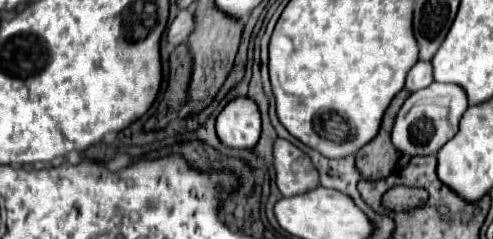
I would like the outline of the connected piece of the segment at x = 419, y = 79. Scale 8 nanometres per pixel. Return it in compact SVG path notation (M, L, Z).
M419 60L407 74L407 82L405 88L409 88L411 92L417 92L421 88L427 88L433 82L433 66L431 62L423 62Z

